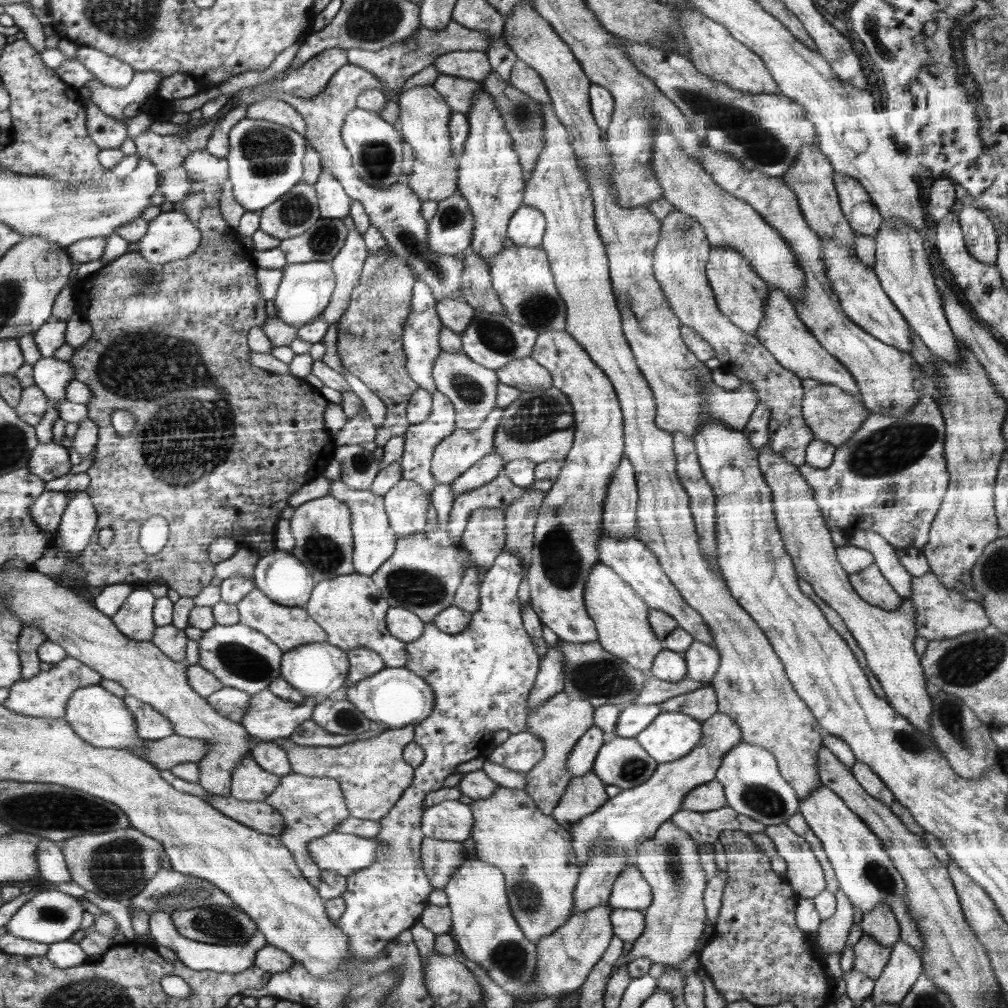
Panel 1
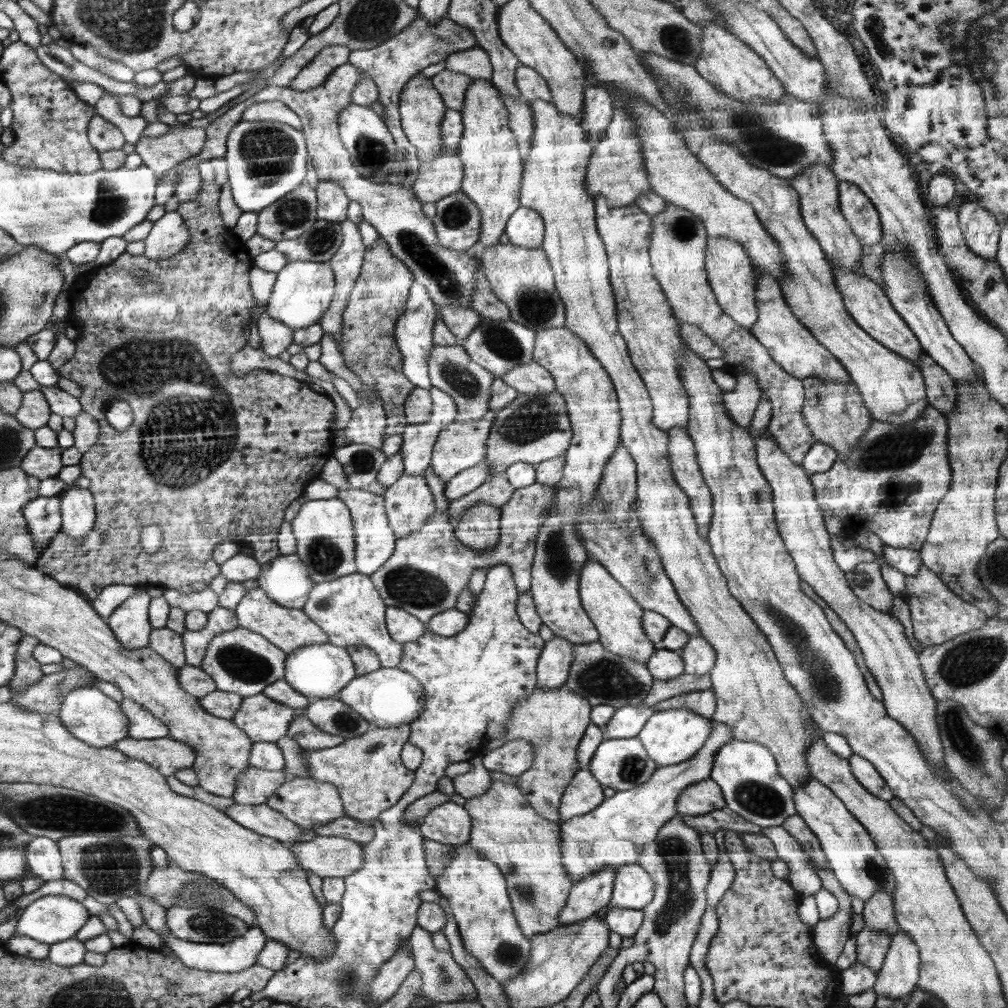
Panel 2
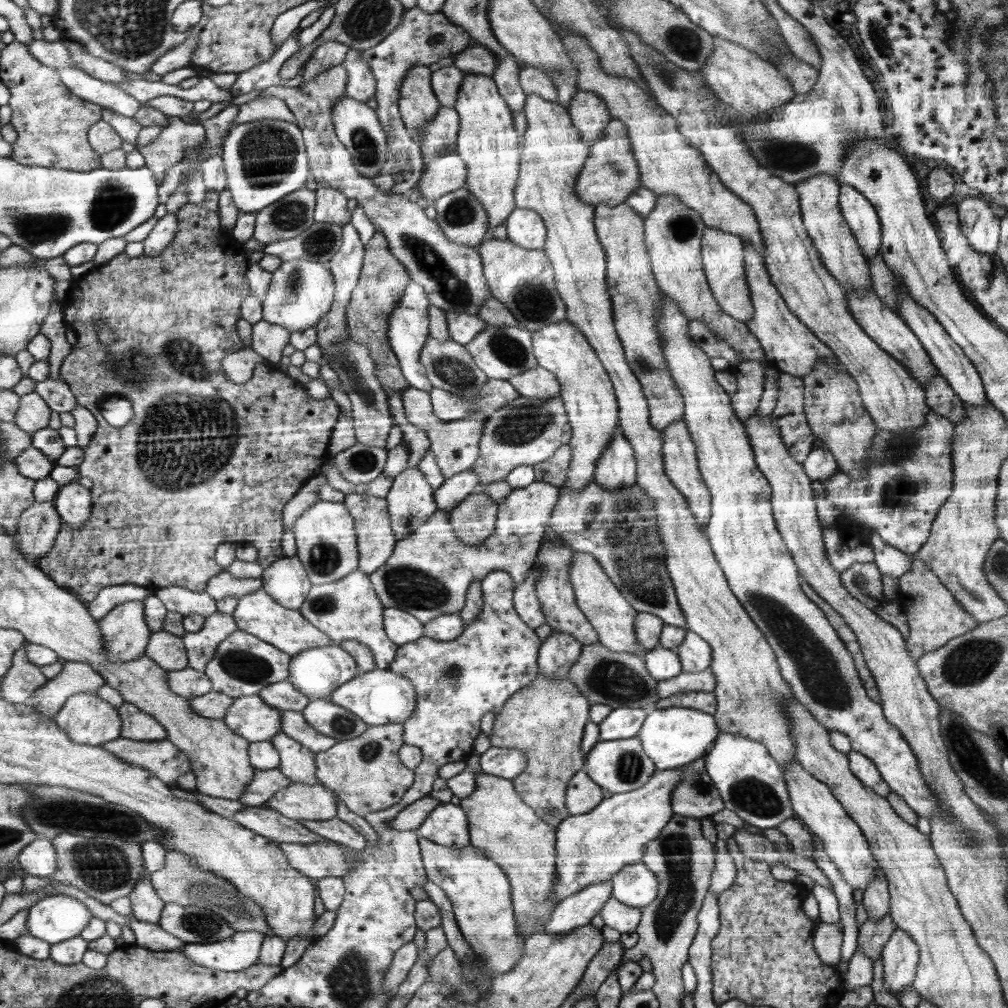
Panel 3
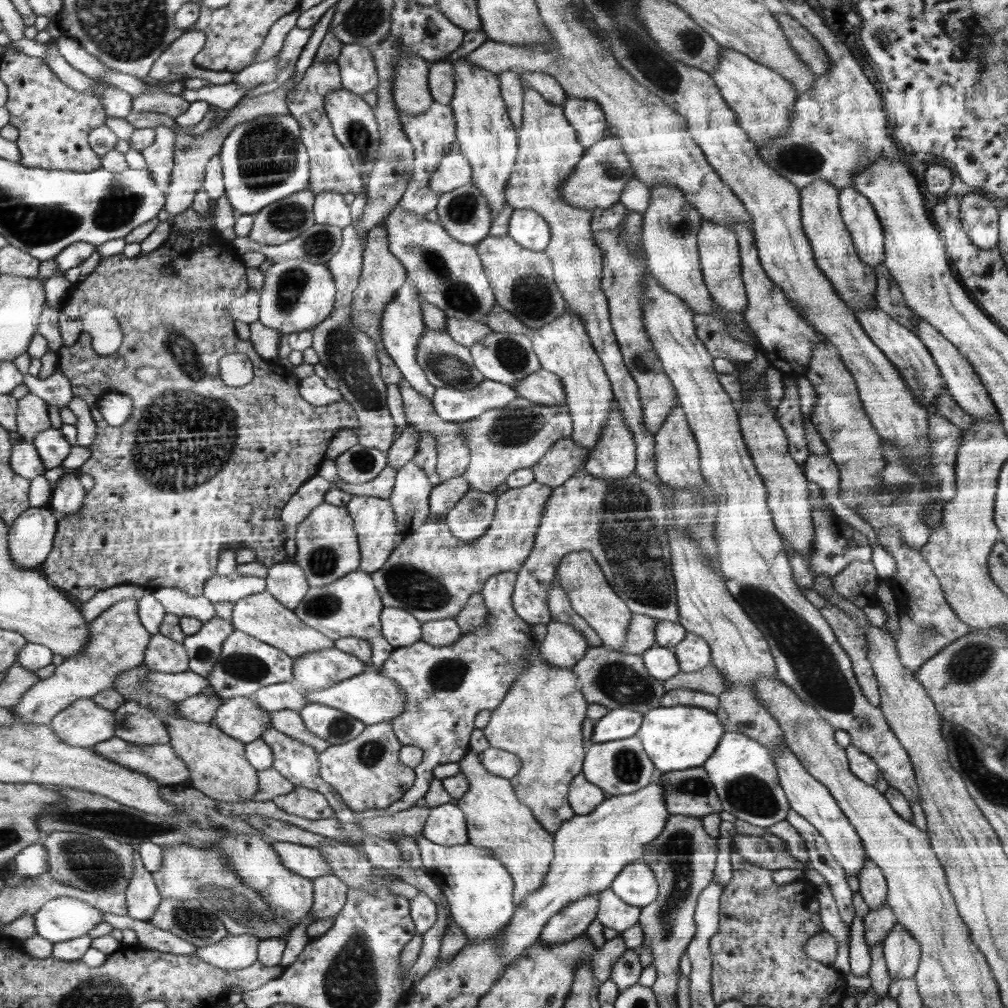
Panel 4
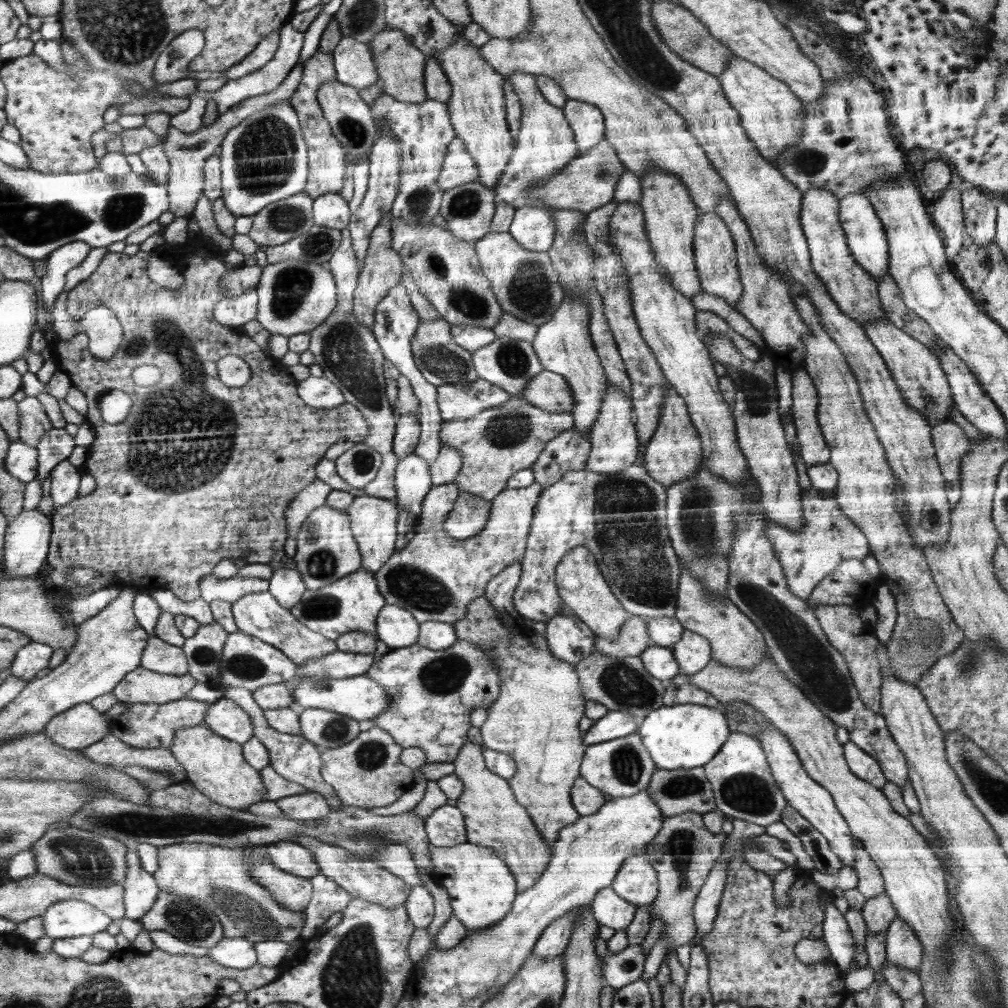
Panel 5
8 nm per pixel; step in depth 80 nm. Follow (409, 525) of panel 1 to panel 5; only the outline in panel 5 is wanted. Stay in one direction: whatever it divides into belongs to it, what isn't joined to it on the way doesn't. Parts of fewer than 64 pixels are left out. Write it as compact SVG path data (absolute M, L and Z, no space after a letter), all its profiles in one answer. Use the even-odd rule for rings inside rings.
M416 453L399 459L395 470L395 487L397 496L394 500L398 507L415 514L418 520L422 501L433 487L426 459Z

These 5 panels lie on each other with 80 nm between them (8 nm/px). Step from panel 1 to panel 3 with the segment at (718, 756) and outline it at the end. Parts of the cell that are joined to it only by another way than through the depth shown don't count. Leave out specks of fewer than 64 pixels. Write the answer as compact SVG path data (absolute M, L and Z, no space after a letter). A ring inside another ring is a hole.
M706 755L699 758L699 761L692 762L691 765L685 765L679 769L669 769L658 771L646 785L640 789L631 790L627 793L605 795L605 800L591 813L580 814L566 818L558 826L557 829L557 867L559 872L559 881L556 882L555 902L564 900L576 894L579 890L596 885L612 876L620 873L626 865L631 865L640 862L643 858L643 853L646 852L646 846L654 841L656 837L666 828L668 821L675 816L673 810L673 794L676 786L684 780L684 774L687 772L696 772L696 774L704 774L707 772Z

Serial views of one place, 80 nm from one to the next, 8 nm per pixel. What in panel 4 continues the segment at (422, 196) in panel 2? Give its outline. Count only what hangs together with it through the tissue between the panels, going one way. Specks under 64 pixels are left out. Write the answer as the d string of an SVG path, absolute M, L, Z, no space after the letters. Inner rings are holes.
M455 143L443 157L441 164L437 166L429 187L436 194L444 194L467 185L473 181L473 168L467 156Z

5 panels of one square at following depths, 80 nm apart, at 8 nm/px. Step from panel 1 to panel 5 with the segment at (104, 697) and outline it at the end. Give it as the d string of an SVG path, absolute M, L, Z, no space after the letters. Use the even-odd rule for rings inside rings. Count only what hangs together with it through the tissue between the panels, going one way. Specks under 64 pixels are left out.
M82 702L52 717L43 732L62 747L86 750L106 738L112 727L108 715Z

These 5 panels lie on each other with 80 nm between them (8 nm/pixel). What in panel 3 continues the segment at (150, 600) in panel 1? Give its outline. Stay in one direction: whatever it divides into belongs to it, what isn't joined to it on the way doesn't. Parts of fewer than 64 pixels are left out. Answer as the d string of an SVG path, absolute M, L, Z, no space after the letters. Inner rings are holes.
M128 600L115 606L99 620L103 638L106 638L107 654L112 662L130 662L146 653L152 630L147 625L143 600Z

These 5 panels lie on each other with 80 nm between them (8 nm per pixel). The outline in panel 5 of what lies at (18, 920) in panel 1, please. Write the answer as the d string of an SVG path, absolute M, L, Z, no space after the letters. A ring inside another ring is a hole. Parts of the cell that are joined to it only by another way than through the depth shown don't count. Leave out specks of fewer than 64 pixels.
M73 899L51 905L42 918L45 936L54 940L93 936L115 921L91 903Z

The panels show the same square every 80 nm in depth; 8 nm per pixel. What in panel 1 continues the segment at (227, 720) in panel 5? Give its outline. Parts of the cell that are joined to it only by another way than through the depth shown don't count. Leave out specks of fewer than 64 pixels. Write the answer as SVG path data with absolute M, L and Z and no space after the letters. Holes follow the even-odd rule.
M266 688L251 696L250 706L240 723L247 729L247 734L251 737L256 737L256 739L290 738L300 724L311 720L316 706L316 701L312 697L313 695L305 695L304 700L300 703L290 702L287 699L280 698L274 691Z

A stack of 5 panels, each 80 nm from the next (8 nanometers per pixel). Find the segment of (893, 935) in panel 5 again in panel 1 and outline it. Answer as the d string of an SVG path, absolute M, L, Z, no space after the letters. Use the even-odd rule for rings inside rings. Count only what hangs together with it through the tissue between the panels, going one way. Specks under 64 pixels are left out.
M902 939L890 949L890 958L875 980L871 994L875 1006L900 1004L923 972L919 952Z

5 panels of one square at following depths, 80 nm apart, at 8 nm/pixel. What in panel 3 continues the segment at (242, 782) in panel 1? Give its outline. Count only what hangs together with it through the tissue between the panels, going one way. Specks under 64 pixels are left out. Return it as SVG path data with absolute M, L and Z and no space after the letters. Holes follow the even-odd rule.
M277 769L255 770L255 777L243 797L238 799L250 807L264 806L280 790L291 785L291 780Z

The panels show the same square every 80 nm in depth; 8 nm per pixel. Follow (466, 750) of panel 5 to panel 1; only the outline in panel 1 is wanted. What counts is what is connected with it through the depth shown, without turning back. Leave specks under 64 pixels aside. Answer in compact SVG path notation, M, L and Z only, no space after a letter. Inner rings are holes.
M501 785L488 798L476 800L470 804L475 826L471 837L475 842L475 854L485 863L497 866L504 874L508 874L508 892L512 894L512 910L516 910L516 918L520 918L520 926L524 926L524 934L538 945L544 937L551 936L559 930L573 914L575 906L575 890L579 884L582 868L574 849L574 837L567 828L557 823L550 815L540 813L536 802L524 789L511 789Z

